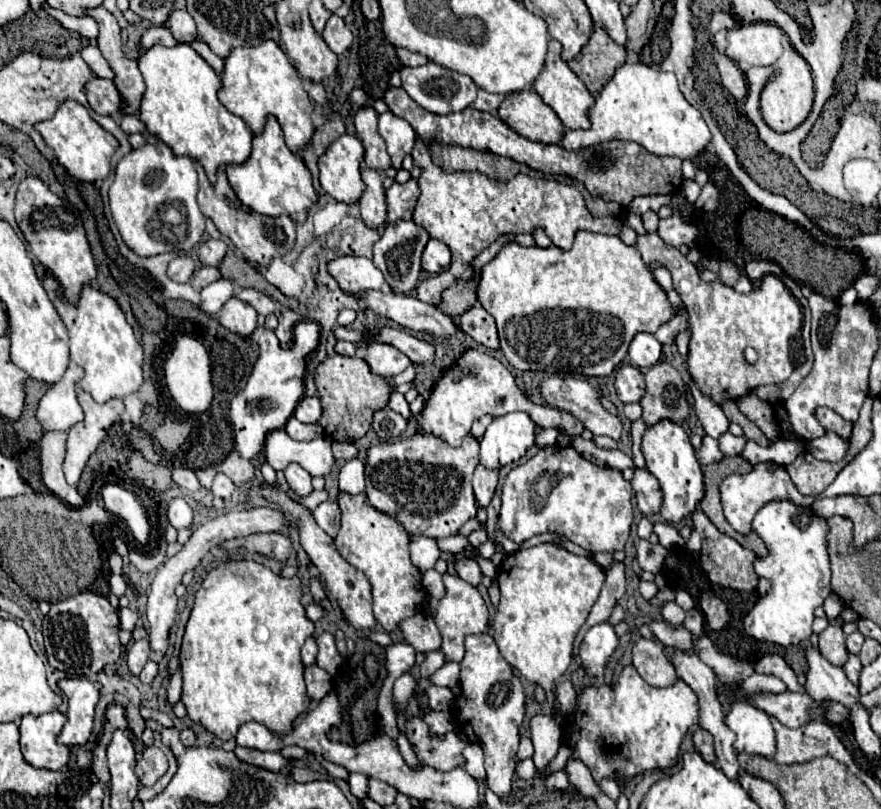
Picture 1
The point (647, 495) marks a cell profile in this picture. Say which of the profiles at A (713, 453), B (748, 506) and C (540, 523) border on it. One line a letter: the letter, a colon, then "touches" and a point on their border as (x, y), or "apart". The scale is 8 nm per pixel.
A: apart
B: apart
C: touches (632, 490)

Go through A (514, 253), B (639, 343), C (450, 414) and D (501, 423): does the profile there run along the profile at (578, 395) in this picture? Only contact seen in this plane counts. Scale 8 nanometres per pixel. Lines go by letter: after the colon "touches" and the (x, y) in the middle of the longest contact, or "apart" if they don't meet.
A: touches (566, 375)
B: apart
C: touches (552, 407)
D: apart

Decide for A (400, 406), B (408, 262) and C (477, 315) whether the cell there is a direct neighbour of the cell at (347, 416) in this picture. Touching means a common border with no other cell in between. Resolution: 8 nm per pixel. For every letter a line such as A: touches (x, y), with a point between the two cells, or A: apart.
A: touches (389, 397)
B: apart
C: apart

